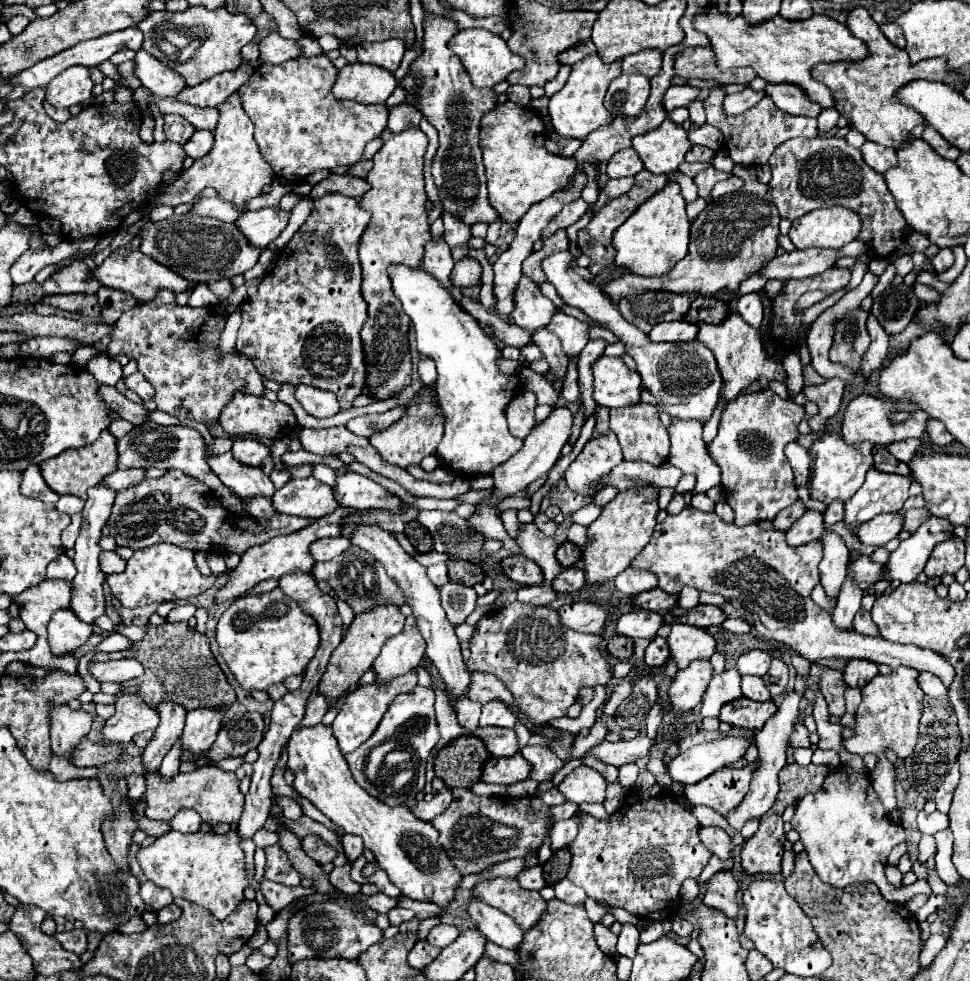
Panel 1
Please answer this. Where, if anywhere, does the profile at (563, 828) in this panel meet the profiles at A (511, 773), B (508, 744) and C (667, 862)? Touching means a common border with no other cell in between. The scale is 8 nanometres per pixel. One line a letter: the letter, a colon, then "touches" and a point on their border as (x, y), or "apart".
A: apart
B: apart
C: touches (577, 831)

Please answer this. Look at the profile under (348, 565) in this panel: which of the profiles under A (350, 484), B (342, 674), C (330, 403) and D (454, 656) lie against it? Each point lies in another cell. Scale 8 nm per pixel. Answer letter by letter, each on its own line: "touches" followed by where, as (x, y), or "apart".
A: apart
B: touches (377, 607)
C: apart
D: touches (379, 563)

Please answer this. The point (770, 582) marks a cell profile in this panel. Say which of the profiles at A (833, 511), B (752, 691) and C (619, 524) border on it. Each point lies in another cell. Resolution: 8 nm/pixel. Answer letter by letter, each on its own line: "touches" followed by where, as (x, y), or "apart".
A: apart
B: apart
C: touches (644, 546)

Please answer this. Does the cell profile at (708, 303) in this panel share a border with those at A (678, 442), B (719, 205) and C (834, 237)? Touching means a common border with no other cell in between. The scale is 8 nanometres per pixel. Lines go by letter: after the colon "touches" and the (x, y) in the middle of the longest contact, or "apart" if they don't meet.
A: apart
B: touches (704, 294)
C: apart

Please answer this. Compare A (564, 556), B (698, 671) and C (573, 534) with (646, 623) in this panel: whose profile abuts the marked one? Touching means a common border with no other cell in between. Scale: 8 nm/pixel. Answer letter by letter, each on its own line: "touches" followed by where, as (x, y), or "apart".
A: apart
B: apart
C: apart

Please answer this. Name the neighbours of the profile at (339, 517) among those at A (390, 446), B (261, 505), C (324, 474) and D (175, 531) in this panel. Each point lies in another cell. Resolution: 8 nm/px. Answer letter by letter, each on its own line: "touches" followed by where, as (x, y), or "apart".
A: apart
B: apart
C: apart
D: touches (276, 535)

